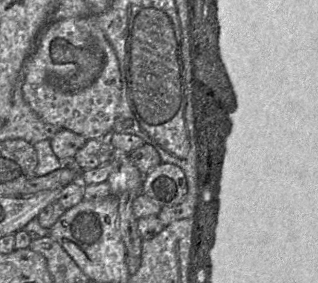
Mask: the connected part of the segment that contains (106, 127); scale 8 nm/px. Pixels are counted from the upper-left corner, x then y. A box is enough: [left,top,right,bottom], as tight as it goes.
[21,16,121,140]

